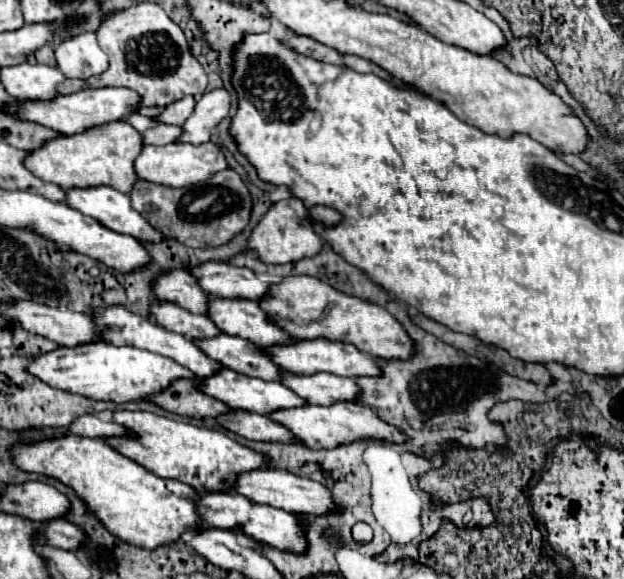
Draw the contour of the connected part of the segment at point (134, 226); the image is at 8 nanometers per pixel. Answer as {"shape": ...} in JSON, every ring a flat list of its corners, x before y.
{"shape":[[99,186,99,188,71,188,67,190,67,206,99,220,103,226,115,230,115,232,121,232,121,234,129,234,129,236,135,236,137,240,141,242,151,242,151,244,157,244,161,240,165,240,165,236,155,230,137,210,131,208,131,200,127,194,115,190,115,188,109,188,109,186]]}

